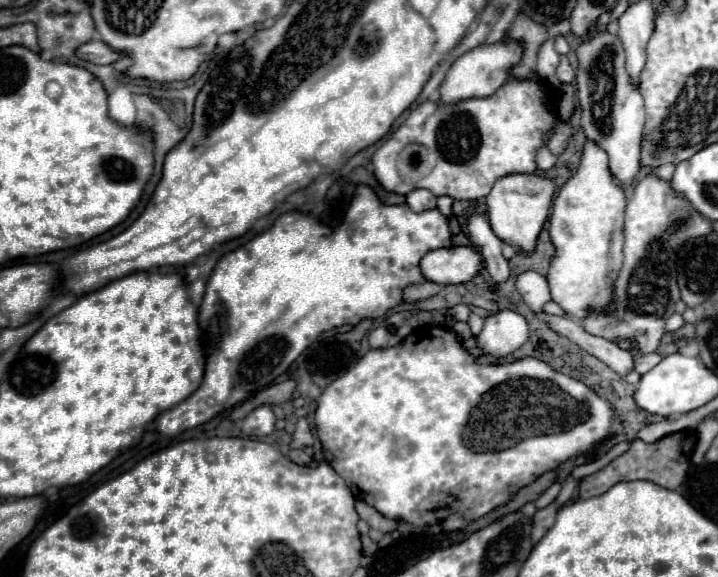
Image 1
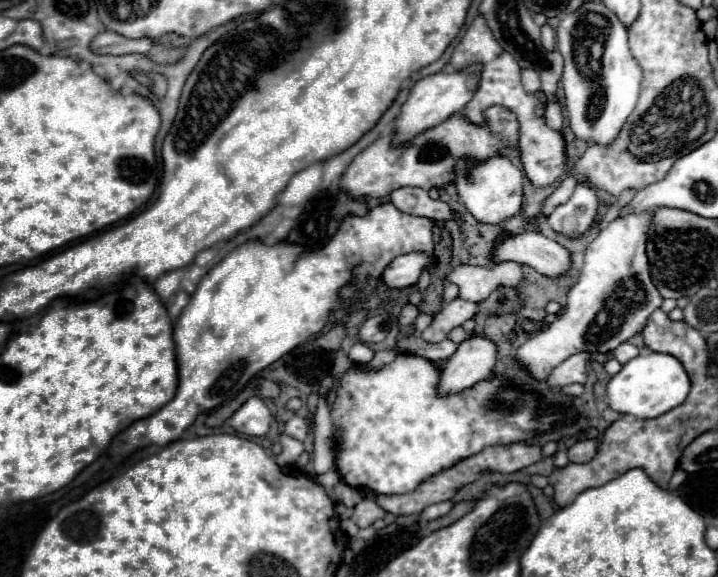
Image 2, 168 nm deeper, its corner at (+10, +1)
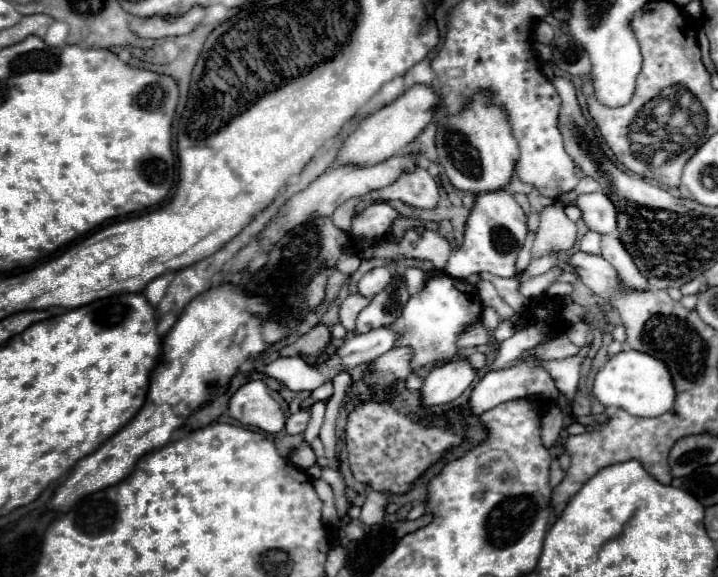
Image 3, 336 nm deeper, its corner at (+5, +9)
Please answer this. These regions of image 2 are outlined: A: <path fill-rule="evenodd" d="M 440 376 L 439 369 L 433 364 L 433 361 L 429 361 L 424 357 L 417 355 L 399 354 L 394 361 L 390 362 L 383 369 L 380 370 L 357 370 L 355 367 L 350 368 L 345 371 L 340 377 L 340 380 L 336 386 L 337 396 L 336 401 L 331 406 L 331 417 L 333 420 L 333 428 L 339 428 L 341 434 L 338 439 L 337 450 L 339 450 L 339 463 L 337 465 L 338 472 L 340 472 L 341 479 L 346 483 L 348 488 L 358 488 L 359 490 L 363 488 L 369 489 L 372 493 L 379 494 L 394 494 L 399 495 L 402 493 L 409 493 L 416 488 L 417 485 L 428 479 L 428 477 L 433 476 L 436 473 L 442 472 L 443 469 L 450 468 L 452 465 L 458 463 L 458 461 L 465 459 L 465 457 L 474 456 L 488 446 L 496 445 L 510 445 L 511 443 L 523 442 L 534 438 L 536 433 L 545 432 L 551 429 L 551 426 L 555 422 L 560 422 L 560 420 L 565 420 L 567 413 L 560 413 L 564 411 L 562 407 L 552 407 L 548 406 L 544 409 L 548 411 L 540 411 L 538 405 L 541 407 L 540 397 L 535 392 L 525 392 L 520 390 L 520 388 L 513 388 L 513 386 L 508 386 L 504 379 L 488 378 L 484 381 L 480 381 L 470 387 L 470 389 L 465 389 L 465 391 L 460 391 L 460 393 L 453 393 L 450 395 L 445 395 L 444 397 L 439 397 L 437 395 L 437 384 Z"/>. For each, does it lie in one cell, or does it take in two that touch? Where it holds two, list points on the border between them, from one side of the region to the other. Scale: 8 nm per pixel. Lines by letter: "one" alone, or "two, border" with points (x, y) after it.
A: one

